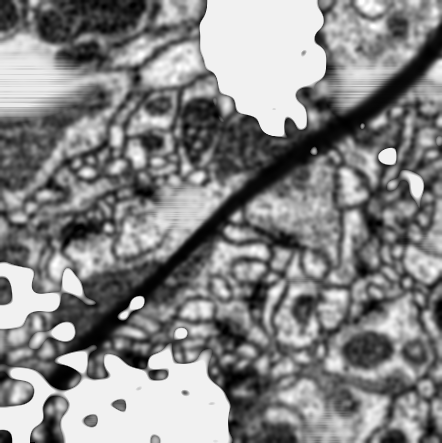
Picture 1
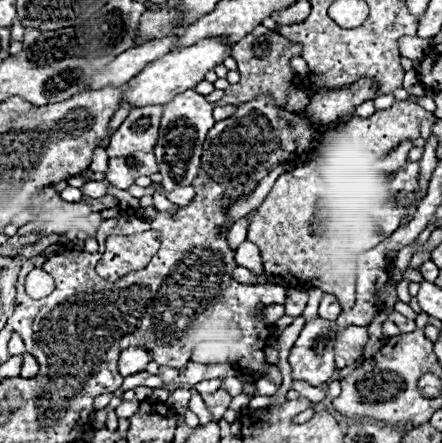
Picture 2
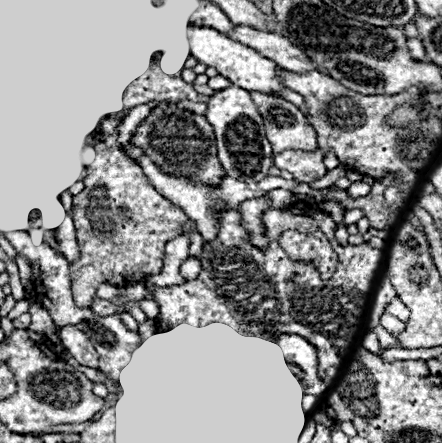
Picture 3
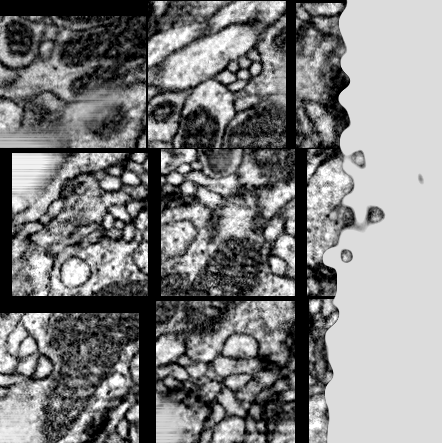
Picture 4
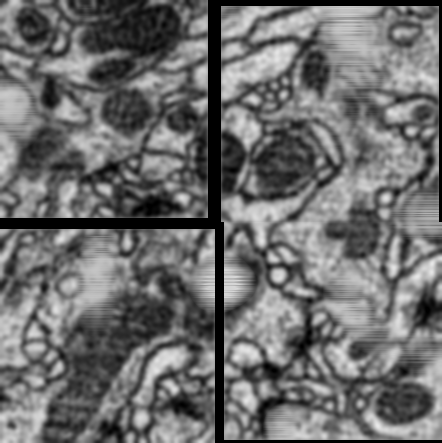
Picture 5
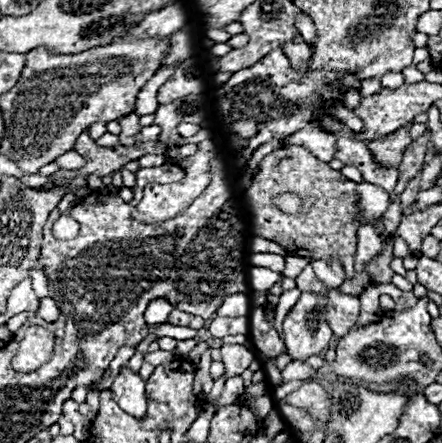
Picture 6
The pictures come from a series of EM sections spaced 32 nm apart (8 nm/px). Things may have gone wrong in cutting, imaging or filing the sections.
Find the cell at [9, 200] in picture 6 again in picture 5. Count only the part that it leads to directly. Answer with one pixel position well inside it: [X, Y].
[13, 309]

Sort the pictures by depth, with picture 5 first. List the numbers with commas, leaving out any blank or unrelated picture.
5, 3, 4, 2, 1, 6

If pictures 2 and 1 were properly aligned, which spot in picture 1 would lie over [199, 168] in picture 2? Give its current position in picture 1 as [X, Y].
[219, 153]

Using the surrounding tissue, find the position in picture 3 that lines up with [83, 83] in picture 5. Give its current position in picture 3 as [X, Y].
[386, 89]

